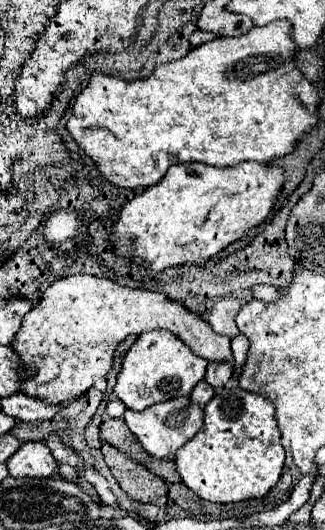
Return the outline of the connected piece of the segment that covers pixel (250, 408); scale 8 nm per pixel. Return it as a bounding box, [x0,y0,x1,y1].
[175,387,285,503]

